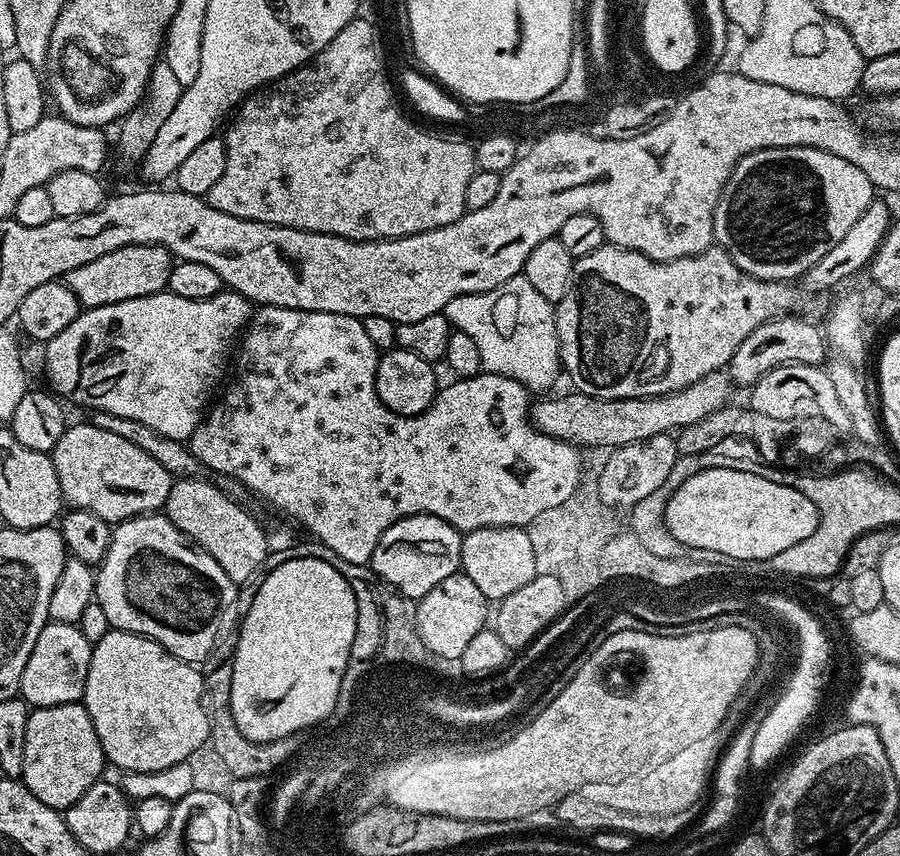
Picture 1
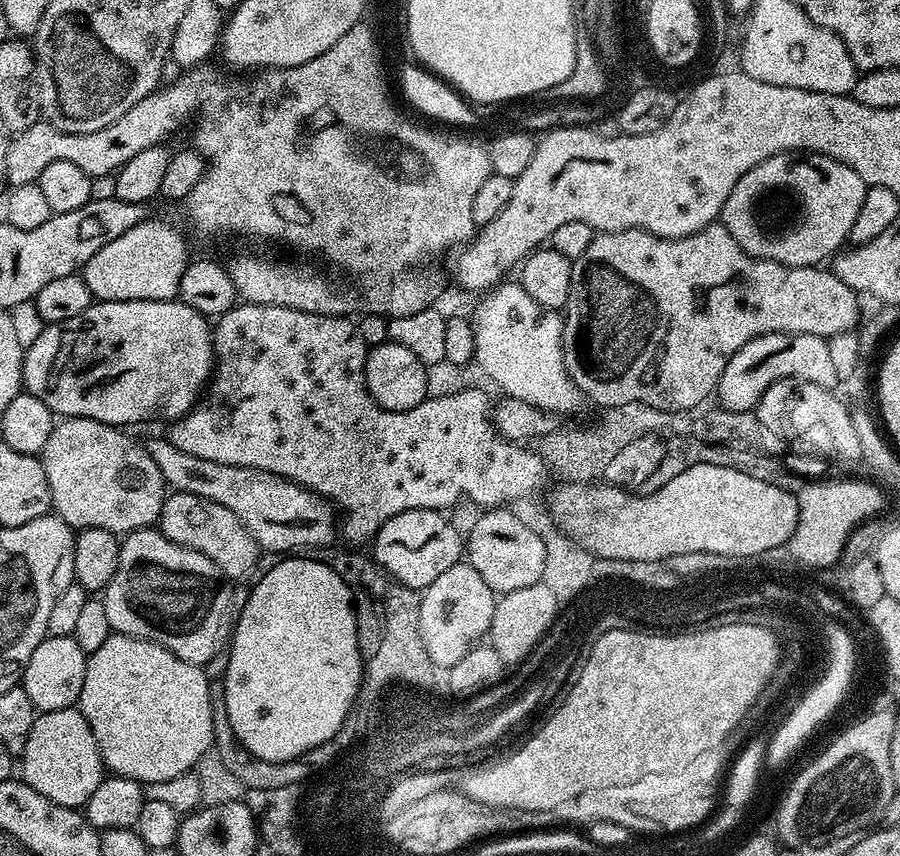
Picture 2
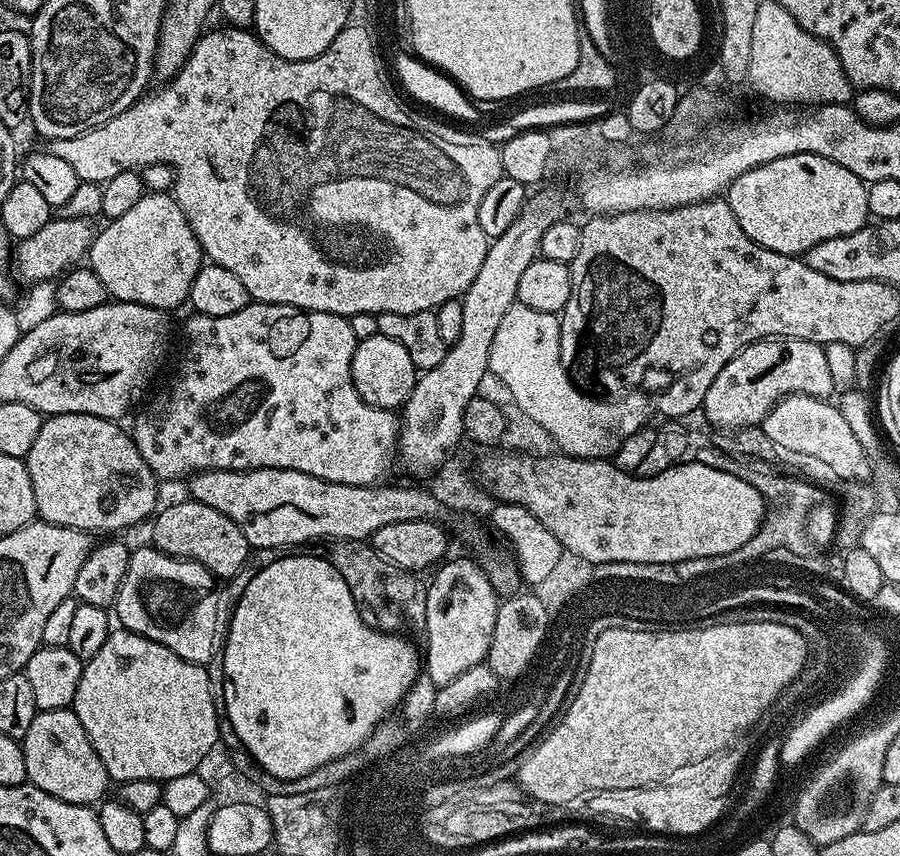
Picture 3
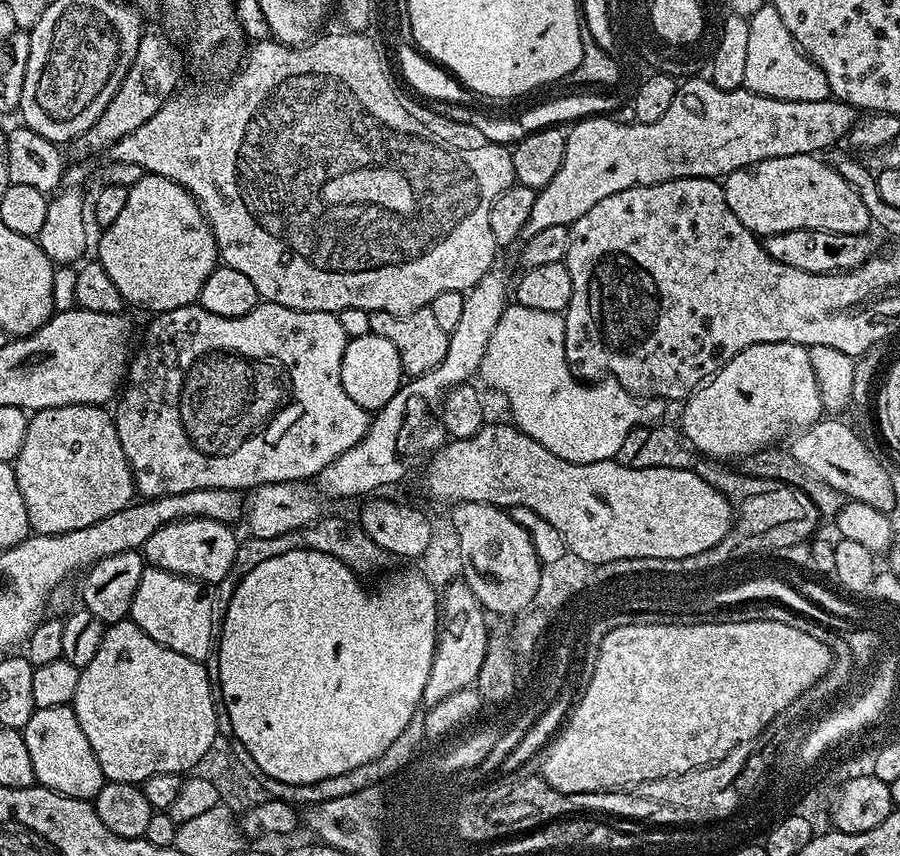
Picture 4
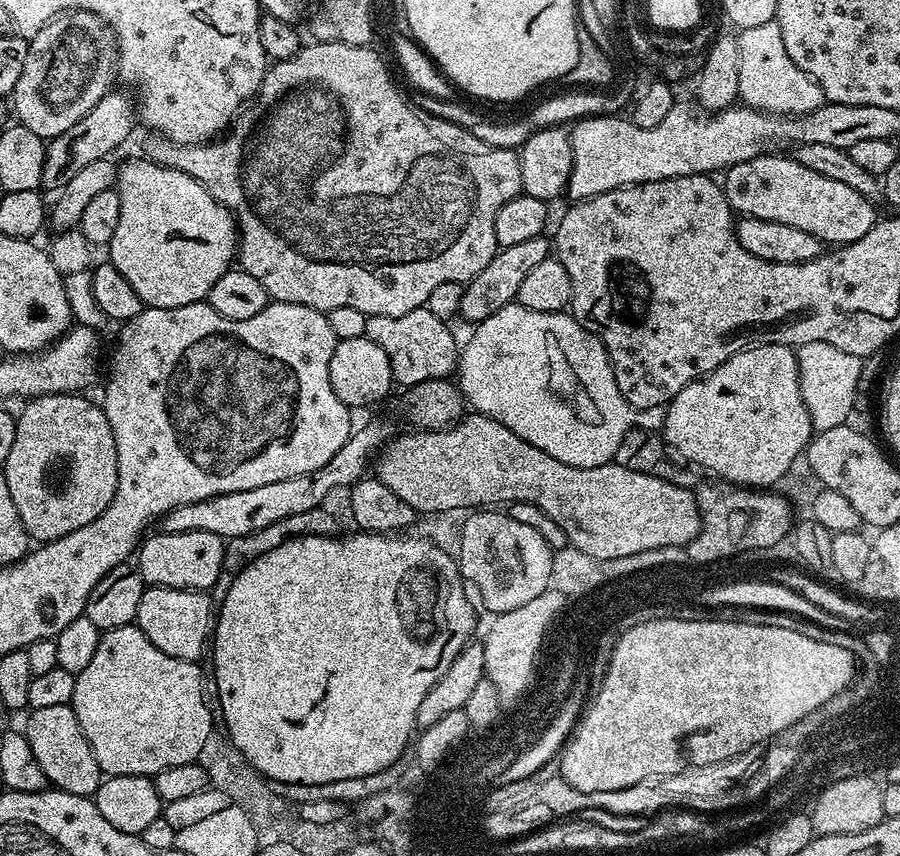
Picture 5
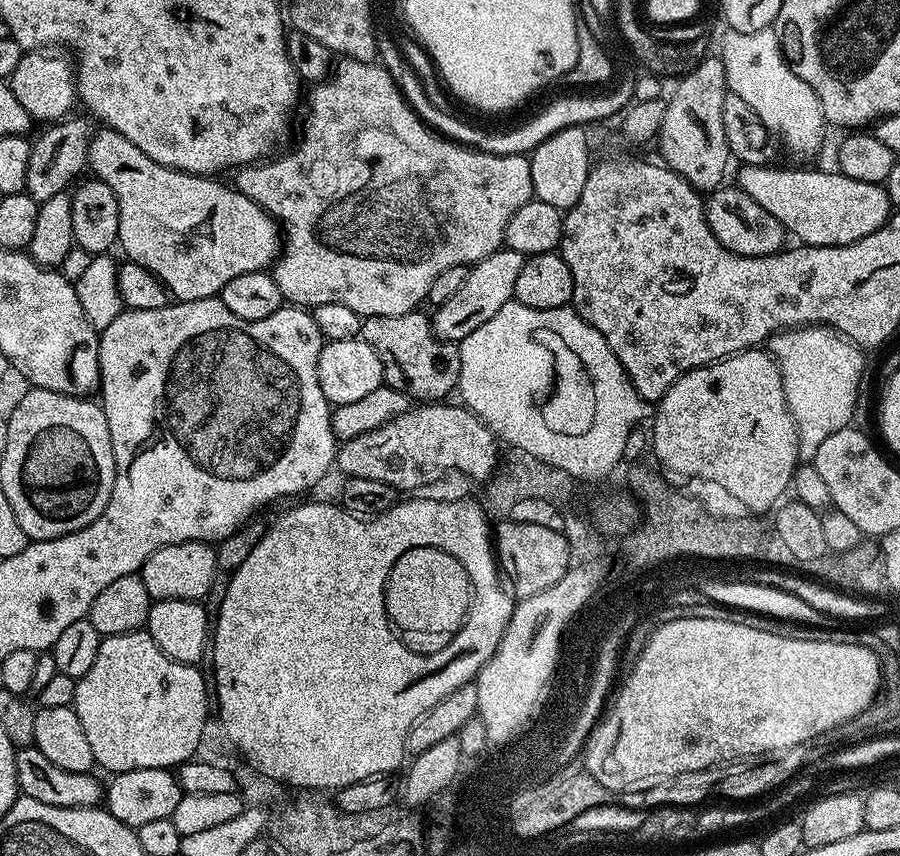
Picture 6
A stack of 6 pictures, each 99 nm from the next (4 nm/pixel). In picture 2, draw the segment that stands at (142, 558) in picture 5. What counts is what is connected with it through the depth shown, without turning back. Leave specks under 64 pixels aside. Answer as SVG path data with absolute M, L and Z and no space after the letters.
M172 492L165 495L158 530L170 538L170 542L206 554L206 558L214 561L232 582L242 579L255 566L256 559L262 556L261 548L233 512L226 510L226 506L218 506L218 502L210 502L210 498L198 498L198 494Z

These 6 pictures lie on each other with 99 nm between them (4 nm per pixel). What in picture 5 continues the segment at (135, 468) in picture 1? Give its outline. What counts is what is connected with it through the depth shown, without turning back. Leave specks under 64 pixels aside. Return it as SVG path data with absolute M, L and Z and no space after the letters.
M59 392L49 396L33 396L16 416L14 446L2 465L6 486L10 486L10 498L18 506L18 518L26 526L29 537L36 542L57 540L74 530L82 530L94 518L98 518L110 506L118 486L118 454L116 439L110 430L103 407L91 404L84 394Z

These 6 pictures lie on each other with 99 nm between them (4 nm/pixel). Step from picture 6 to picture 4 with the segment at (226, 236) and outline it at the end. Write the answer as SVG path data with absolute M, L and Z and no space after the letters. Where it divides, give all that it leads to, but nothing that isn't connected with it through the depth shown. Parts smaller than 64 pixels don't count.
M145 174L128 188L126 206L114 222L99 233L100 245L96 252L98 262L110 274L110 279L123 298L125 305L133 304L147 314L159 314L178 310L187 304L199 301L206 278L218 267L220 251L216 249L216 239L208 220L202 214L198 202L181 184L170 178Z

